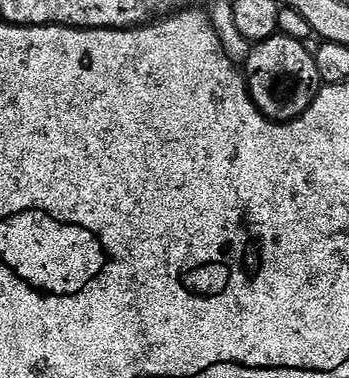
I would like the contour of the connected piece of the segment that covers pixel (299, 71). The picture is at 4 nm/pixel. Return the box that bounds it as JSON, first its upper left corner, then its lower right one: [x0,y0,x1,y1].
[243,34,319,122]

